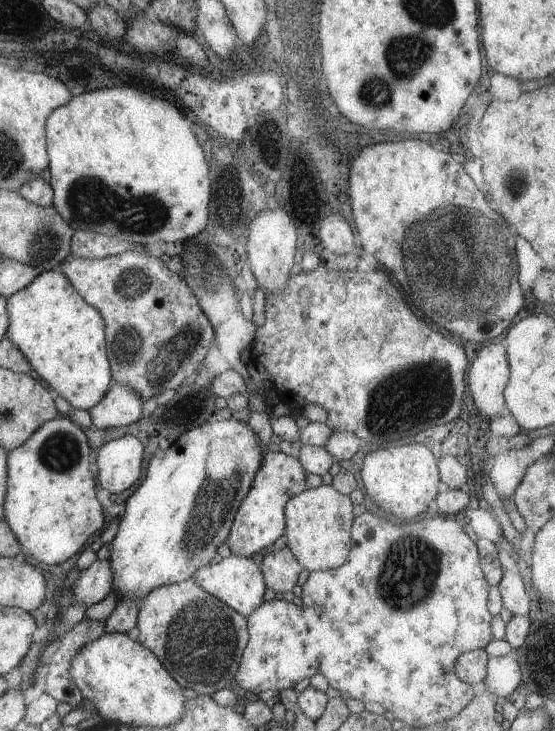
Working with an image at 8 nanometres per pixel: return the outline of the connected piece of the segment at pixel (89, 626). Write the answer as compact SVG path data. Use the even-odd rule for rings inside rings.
M82 619L78 624L74 624L70 630L66 630L64 636L57 640L50 653L45 676L45 693L48 696L52 696L59 703L67 702L72 707L76 707L82 702L84 696L70 676L70 665L72 658L86 644L98 640L106 633L104 624L105 622Z

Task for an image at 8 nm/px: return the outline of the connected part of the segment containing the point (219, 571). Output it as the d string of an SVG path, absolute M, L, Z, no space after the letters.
M231 554L220 560L216 564L210 564L194 572L192 576L194 582L211 594L221 600L226 606L233 608L242 616L250 616L258 606L264 601L264 592L266 592L266 583L264 575L260 570L259 561L252 557L242 557L241 555Z

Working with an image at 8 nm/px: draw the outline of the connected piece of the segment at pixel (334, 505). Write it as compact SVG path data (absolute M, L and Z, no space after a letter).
M331 484L306 489L288 500L285 508L287 547L304 569L334 570L346 564L351 549L351 524L355 518L353 508L349 495L340 494Z

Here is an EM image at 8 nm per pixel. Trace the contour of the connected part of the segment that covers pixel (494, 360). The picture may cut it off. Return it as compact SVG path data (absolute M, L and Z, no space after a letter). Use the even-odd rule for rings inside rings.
M503 343L492 344L478 352L468 368L466 383L472 402L489 421L504 416L504 389L508 384L510 367Z

